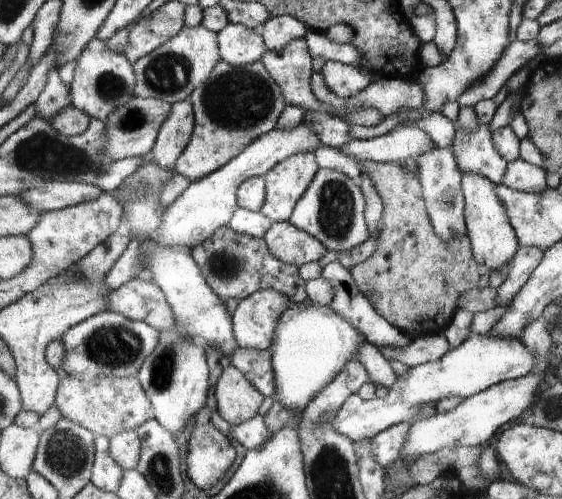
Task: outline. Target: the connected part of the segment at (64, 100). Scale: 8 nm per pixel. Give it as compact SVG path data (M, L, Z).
M53 68L48 75L48 82L45 91L36 101L40 116L44 116L50 123L56 114L59 114L64 107L72 106L71 85L64 85L58 77L58 68Z

